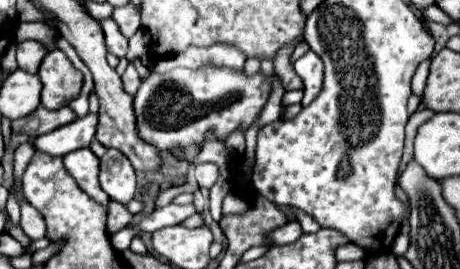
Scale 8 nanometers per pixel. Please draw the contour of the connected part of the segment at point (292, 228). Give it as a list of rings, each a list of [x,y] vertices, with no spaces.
[[[292,219],[292,221],[288,221],[286,225],[276,227],[274,231],[266,233],[266,239],[274,245],[274,243],[290,243],[290,241],[296,241],[300,235],[302,235],[302,229],[300,229],[300,225]]]

